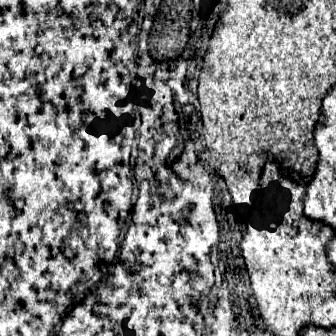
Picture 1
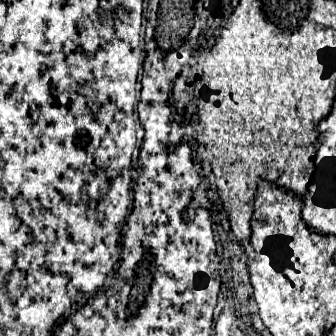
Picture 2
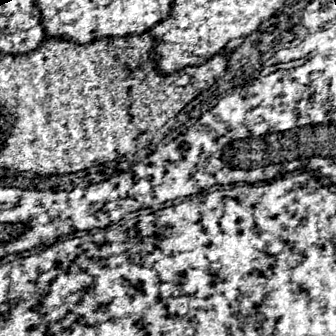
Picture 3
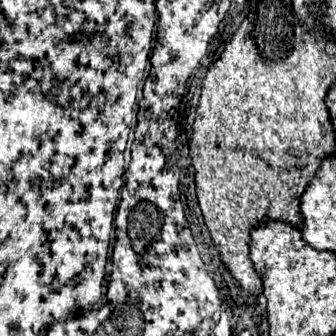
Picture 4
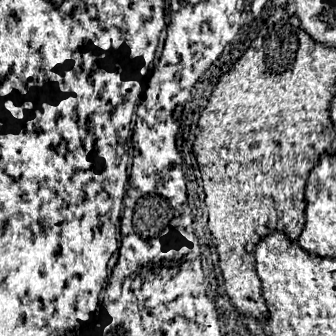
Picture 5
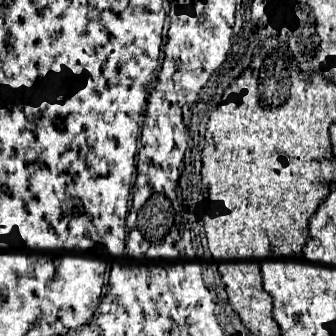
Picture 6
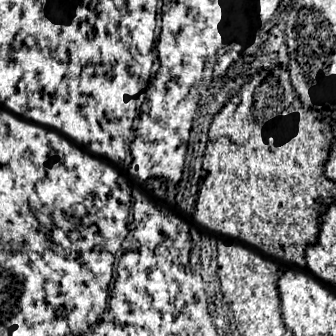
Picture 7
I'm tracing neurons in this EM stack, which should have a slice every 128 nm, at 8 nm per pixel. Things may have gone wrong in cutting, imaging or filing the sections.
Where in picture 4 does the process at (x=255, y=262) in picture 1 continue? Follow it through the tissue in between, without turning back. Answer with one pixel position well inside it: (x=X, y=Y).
(x=307, y=286)

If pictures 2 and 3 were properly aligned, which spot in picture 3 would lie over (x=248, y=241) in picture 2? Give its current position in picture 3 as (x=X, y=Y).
(x=201, y=65)

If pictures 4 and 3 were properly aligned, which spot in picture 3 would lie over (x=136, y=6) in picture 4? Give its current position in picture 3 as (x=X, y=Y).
(x=37, y=265)

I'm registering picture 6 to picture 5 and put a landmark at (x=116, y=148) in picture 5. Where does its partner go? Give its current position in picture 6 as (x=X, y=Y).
(x=119, y=161)

